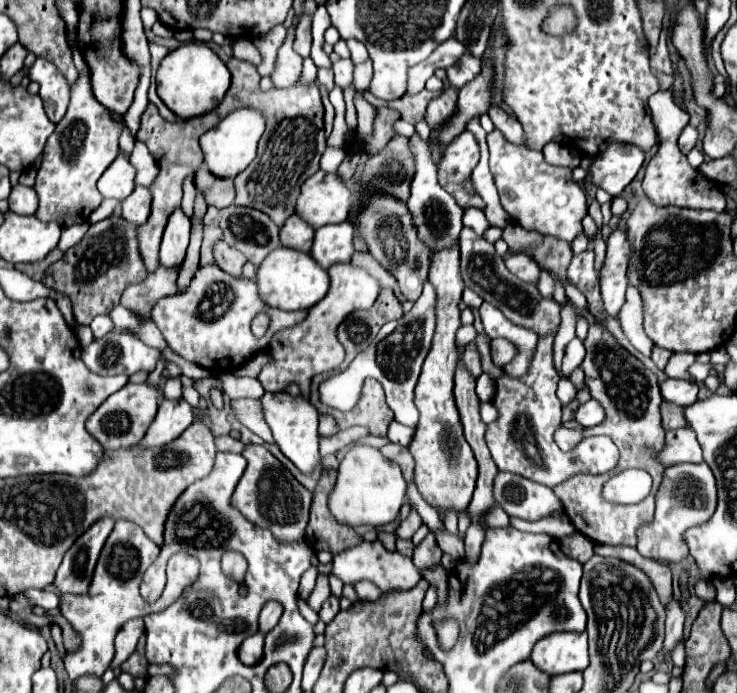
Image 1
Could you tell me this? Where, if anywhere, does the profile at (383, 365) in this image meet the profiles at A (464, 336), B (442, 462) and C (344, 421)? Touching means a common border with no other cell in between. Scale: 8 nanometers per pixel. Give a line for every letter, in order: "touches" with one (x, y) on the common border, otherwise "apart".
A: apart
B: touches (434, 329)
C: touches (357, 398)

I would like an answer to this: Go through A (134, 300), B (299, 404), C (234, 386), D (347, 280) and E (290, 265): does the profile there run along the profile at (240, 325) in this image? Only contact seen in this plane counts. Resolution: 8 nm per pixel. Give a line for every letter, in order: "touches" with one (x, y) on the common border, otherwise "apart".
A: touches (159, 300)
B: apart
C: touches (226, 372)
D: touches (285, 328)
E: touches (271, 306)

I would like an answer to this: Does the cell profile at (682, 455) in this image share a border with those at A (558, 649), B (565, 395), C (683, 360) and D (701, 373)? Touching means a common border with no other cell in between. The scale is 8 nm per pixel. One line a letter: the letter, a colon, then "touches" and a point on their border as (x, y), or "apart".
A: apart
B: apart
C: apart
D: apart

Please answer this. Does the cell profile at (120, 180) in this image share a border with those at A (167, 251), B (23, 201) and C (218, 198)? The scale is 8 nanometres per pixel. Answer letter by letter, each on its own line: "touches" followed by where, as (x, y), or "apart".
A: apart
B: apart
C: apart

